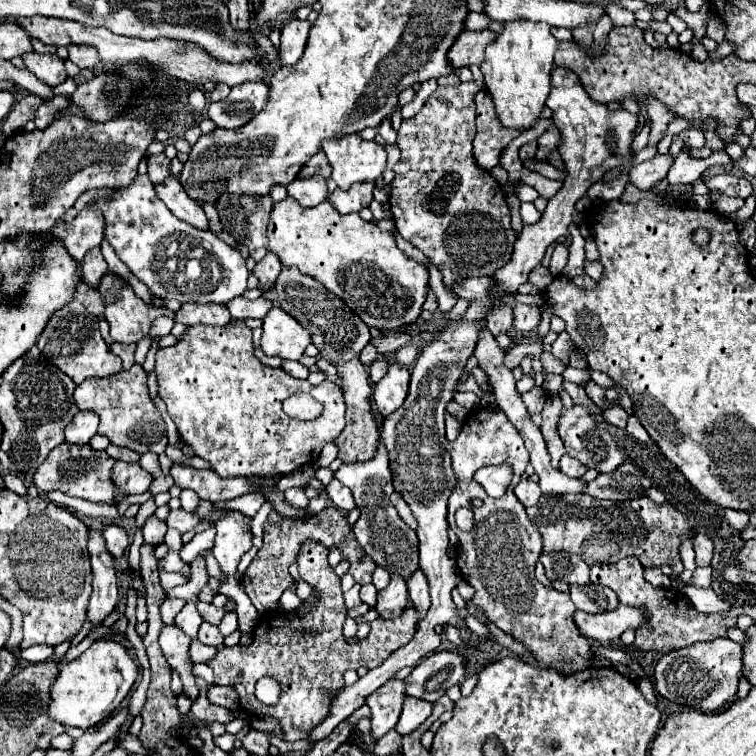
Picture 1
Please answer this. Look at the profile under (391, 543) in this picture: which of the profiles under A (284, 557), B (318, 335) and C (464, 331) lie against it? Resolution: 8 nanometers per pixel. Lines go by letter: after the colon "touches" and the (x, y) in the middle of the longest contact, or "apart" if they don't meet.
A: touches (362, 547)
B: touches (365, 460)
C: touches (388, 464)

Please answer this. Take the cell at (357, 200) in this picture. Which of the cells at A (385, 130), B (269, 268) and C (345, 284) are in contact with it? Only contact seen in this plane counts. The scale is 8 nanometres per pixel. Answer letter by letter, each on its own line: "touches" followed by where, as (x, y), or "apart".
A: apart
B: apart
C: touches (338, 211)

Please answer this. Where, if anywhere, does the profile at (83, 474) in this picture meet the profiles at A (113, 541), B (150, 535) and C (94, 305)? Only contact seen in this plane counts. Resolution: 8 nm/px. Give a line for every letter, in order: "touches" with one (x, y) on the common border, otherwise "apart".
A: apart
B: apart
C: apart

